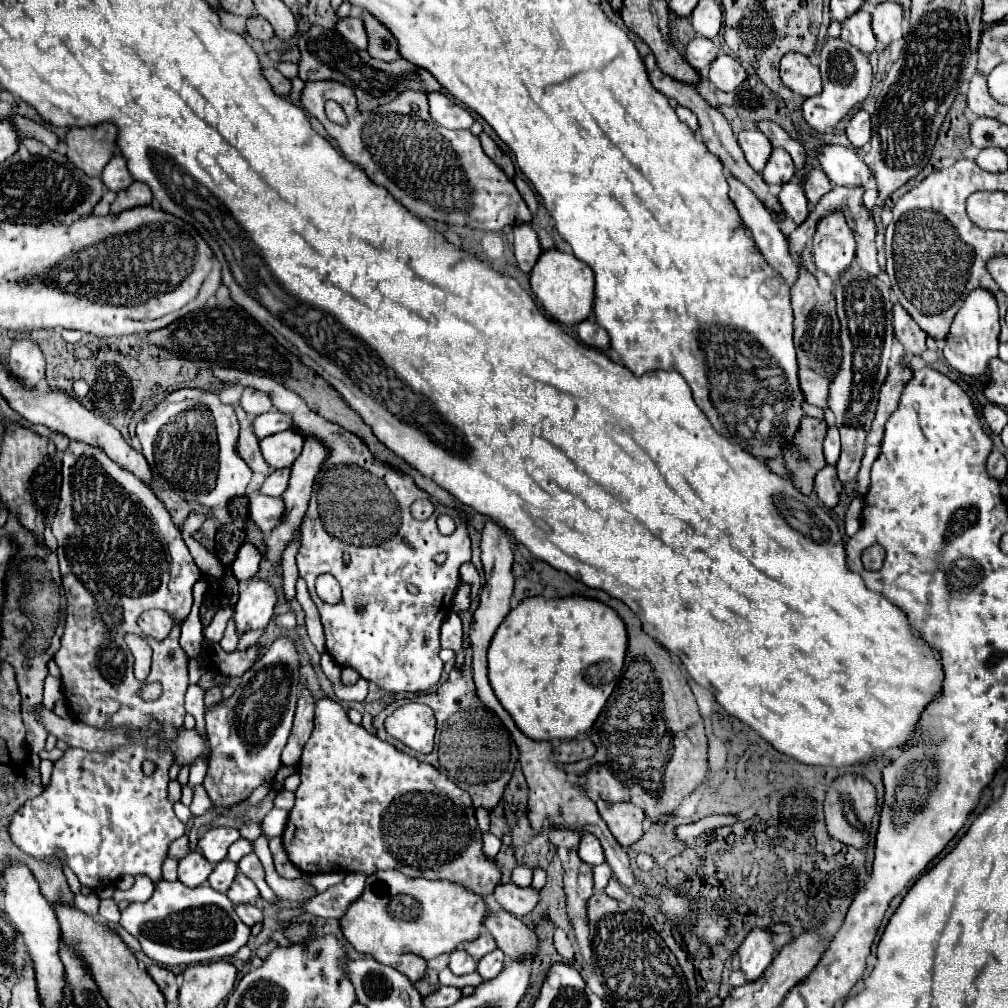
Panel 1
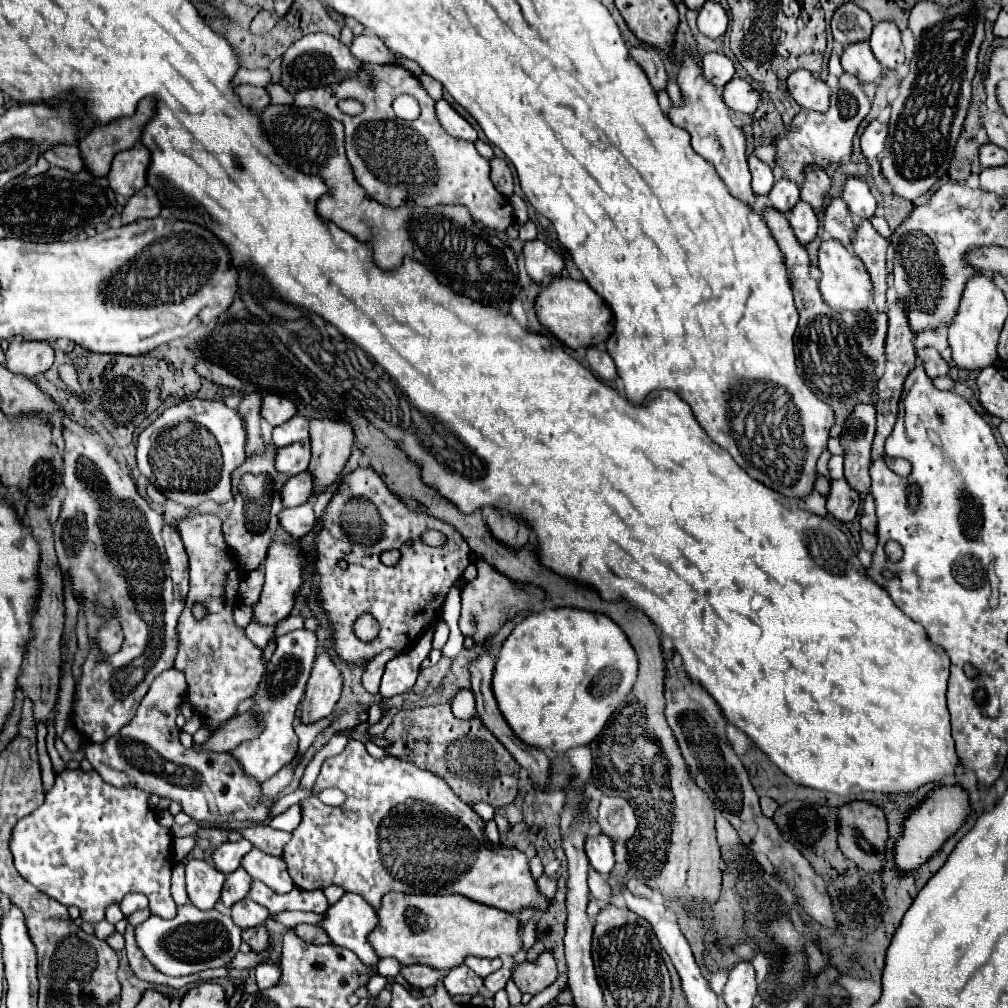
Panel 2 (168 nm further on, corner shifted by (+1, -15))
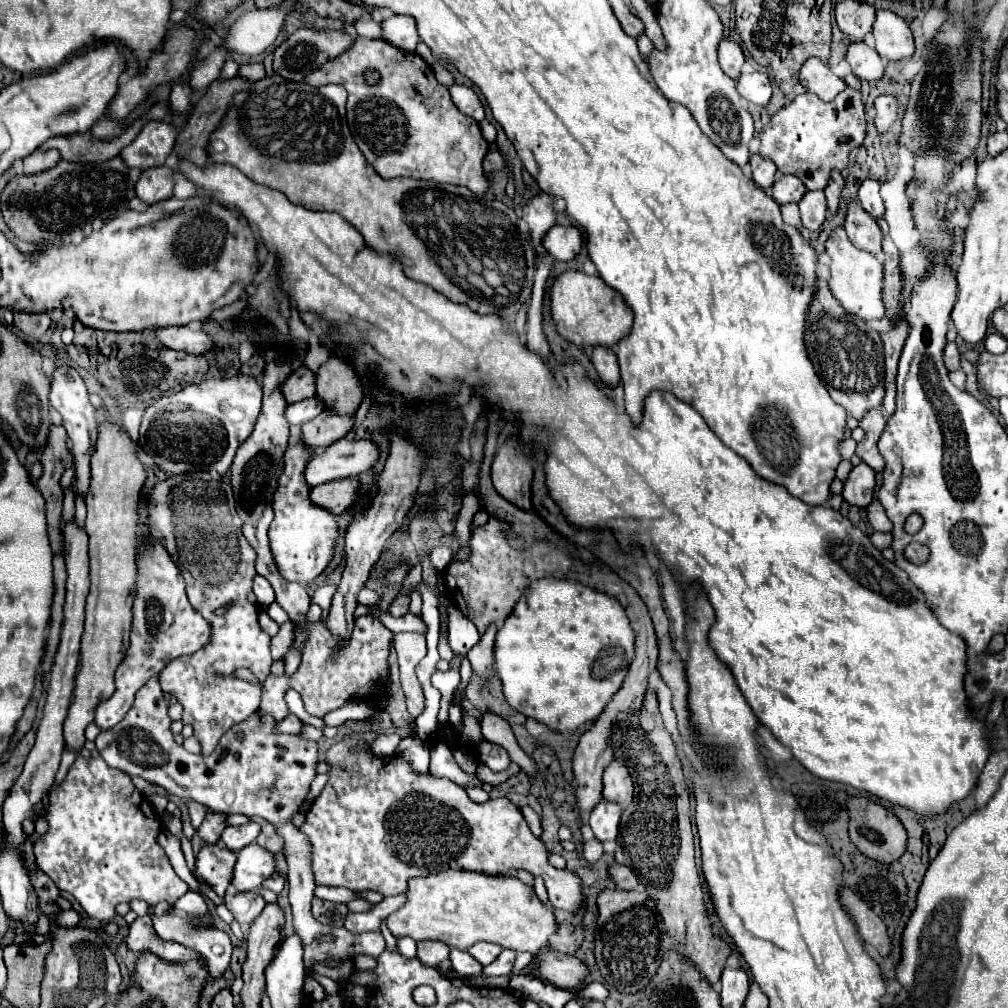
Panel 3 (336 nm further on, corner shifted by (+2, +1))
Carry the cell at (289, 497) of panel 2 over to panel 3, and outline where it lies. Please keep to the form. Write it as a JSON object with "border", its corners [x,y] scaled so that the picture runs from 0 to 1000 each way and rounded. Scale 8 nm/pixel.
{"border":[[[335,437],[327,440],[323,446],[313,448],[304,462],[304,478],[308,482],[315,482],[335,474],[355,472],[365,468],[373,456],[377,454],[377,446],[369,437]]]}

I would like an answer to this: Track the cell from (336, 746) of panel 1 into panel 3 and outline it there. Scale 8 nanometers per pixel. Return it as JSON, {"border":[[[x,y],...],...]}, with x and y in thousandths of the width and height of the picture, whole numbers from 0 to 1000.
{"border":[[[341,732],[333,736],[323,752],[329,756],[327,774],[319,788],[312,794],[304,808],[300,825],[310,835],[310,863],[313,877],[321,879],[341,879],[347,883],[373,883],[379,889],[399,887],[405,881],[405,873],[413,869],[435,867],[444,861],[474,863],[482,867],[508,867],[512,861],[520,861],[530,869],[538,869],[544,881],[546,897],[562,907],[571,907],[579,901],[581,889],[577,873],[565,863],[554,863],[544,855],[544,841],[538,831],[530,829],[516,806],[506,792],[486,792],[480,798],[468,796],[462,784],[442,772],[433,772],[425,768],[413,768],[407,758],[395,750],[363,750],[349,748],[347,744],[359,736]]]}

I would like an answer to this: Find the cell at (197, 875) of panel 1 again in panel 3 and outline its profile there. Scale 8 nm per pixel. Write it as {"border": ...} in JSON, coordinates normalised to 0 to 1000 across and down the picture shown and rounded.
{"border":[[[204,837],[194,849],[194,871],[202,873],[216,889],[228,879],[234,847],[218,837]]]}

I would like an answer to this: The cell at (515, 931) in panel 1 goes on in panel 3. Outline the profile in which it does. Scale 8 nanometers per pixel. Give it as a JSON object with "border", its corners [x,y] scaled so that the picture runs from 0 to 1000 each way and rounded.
{"border":[[[544,940],[534,946],[534,956],[536,960],[530,968],[558,982],[573,982],[577,980],[577,974],[585,968],[585,960],[573,948],[548,944]]]}

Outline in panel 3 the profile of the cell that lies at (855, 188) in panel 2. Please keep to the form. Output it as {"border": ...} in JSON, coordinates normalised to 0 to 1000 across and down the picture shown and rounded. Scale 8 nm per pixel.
{"border":[[[857,179],[851,188],[851,196],[855,200],[855,206],[867,216],[877,214],[877,200],[871,192],[871,187],[873,187],[873,183],[869,179]]]}

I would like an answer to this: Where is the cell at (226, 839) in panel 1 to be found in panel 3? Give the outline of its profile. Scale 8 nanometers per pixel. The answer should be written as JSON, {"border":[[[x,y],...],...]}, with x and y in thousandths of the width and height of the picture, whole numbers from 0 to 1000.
{"border":[[[252,815],[240,817],[240,819],[226,819],[220,825],[220,835],[224,837],[224,841],[228,841],[230,845],[240,843],[242,839],[250,837],[254,833],[254,829],[258,827],[258,819]]]}

